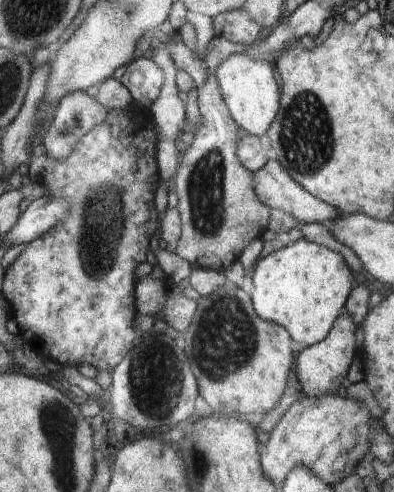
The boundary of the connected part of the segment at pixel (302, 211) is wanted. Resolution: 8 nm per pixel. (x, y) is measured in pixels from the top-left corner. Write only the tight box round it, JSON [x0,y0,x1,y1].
[254,156,339,226]

